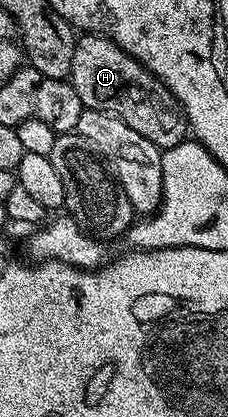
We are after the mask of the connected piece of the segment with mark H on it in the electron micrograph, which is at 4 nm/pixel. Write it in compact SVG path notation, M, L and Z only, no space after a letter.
M85 33L78 36L75 59L71 59L69 77L84 108L98 109L123 119L123 123L127 123L127 127L135 127L135 131L139 131L139 135L143 135L143 139L151 139L151 143L155 143L158 149L164 151L186 140L189 123L185 119L184 109L177 104L169 88L154 73L144 69L134 57L127 55L127 51L120 49L113 42L113 38L103 37L99 33Z

